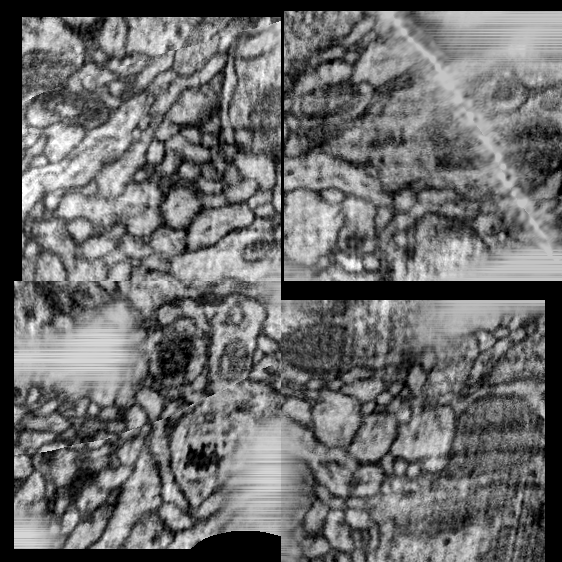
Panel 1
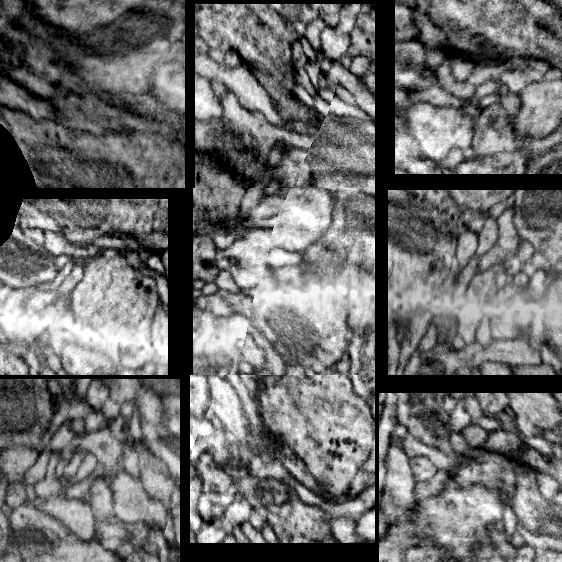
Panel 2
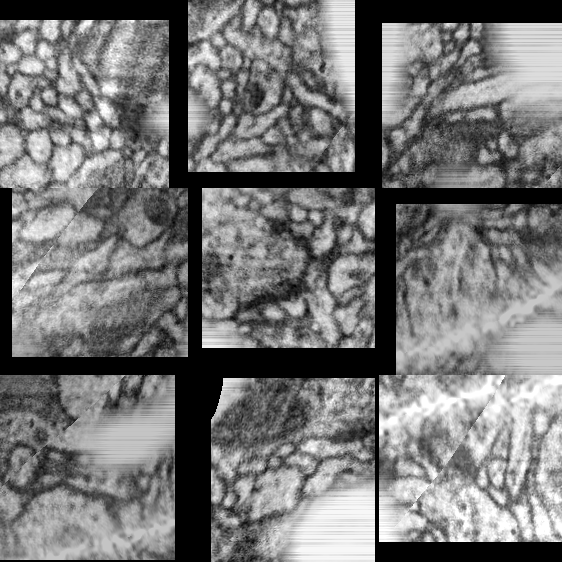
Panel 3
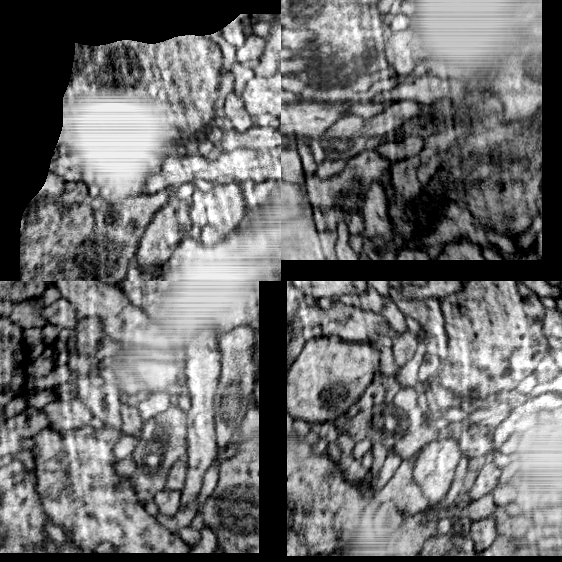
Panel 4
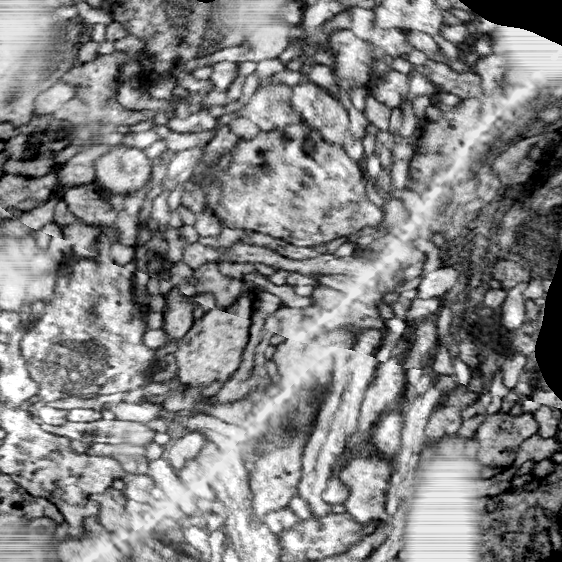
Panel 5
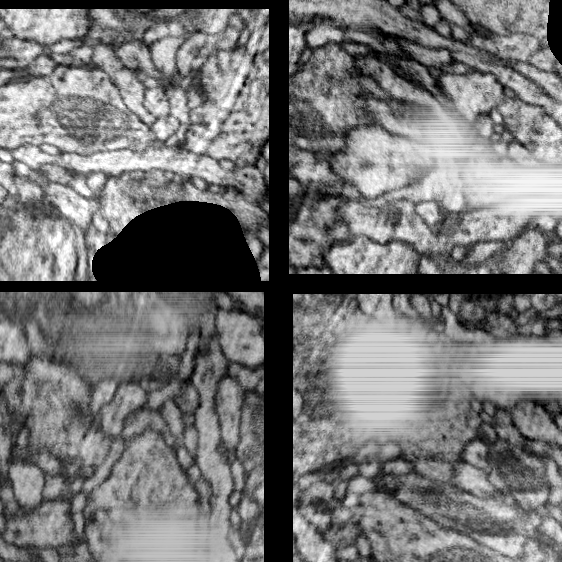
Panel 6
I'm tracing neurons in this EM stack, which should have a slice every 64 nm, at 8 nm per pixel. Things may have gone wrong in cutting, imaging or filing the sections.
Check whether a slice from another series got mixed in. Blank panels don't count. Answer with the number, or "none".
none

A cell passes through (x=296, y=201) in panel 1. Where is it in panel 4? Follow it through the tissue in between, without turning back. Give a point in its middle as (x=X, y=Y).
(x=294, y=252)

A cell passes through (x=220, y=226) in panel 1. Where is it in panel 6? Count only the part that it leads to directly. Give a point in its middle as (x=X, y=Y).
(x=472, y=481)

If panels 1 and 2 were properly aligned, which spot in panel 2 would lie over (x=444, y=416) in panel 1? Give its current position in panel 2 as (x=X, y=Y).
(x=416, y=115)

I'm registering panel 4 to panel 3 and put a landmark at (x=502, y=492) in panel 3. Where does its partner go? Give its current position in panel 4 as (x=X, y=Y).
(x=174, y=518)

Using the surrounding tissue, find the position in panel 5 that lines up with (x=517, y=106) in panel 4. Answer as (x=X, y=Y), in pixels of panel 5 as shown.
(x=504, y=158)

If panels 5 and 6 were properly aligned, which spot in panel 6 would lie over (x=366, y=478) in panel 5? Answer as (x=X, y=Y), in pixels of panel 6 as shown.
(x=458, y=95)

